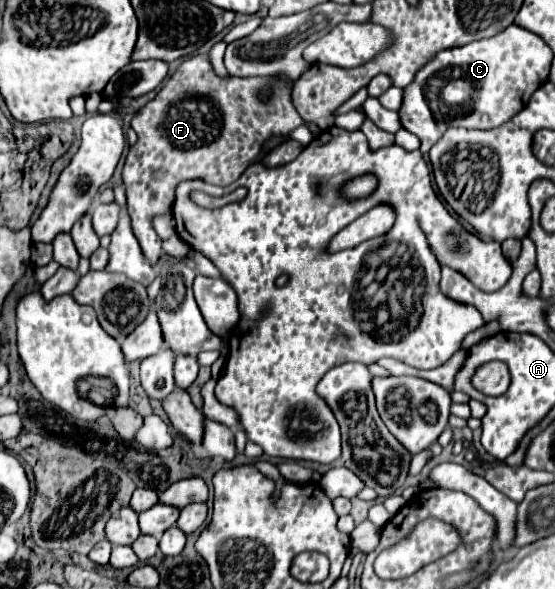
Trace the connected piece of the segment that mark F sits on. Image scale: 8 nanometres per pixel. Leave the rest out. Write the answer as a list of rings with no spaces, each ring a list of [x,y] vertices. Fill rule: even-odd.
[[[194,55],[176,69],[176,73],[166,81],[166,85],[152,101],[136,111],[132,119],[132,129],[138,133],[138,141],[128,149],[122,181],[126,187],[126,207],[132,219],[134,235],[152,265],[156,265],[162,255],[162,241],[154,231],[152,219],[172,209],[174,187],[182,179],[200,177],[208,183],[230,185],[246,171],[248,165],[262,161],[262,157],[268,155],[268,151],[264,149],[268,139],[288,137],[296,127],[304,125],[304,119],[298,115],[292,103],[292,89],[294,83],[286,83],[276,77],[220,77],[216,75],[208,55]],[[264,91],[268,91],[266,99],[260,97],[260,93]]]

